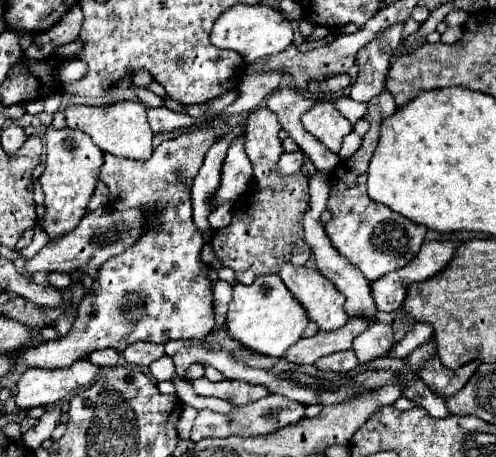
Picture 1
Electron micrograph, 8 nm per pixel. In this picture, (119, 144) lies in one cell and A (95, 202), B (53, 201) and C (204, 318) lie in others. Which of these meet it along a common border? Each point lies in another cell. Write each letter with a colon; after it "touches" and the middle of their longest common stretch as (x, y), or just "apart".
A: apart
B: touches (89, 137)
C: touches (129, 157)

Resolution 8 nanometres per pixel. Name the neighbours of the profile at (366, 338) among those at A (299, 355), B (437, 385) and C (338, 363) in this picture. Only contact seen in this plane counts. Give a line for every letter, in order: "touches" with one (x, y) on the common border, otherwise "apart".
A: touches (359, 334)
B: apart
C: touches (356, 355)

